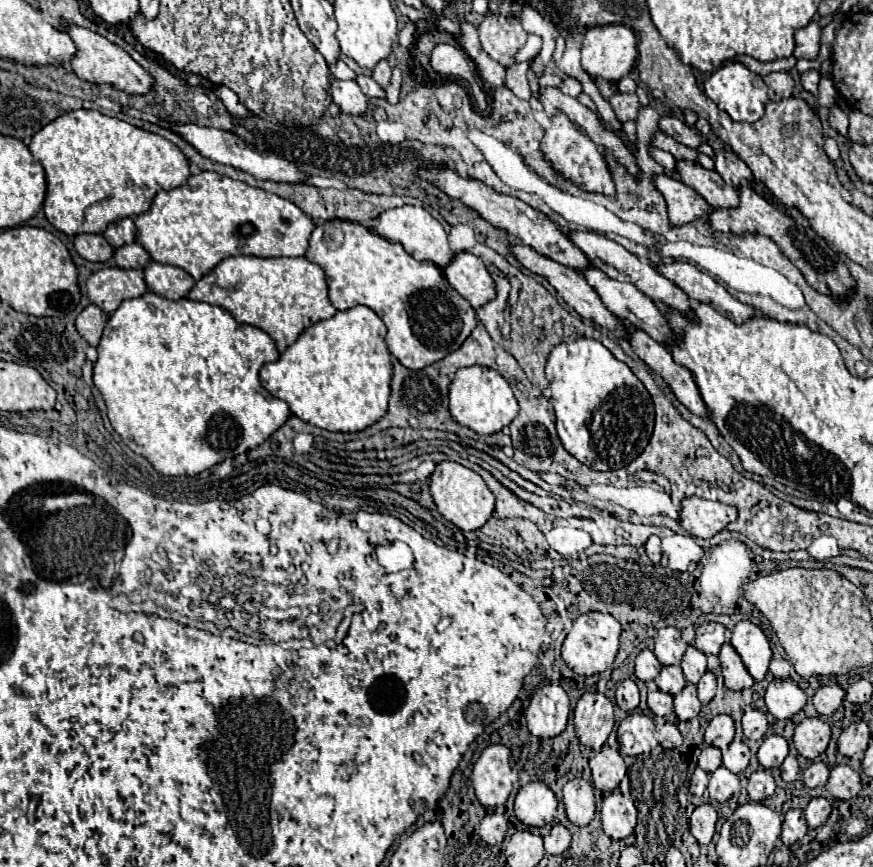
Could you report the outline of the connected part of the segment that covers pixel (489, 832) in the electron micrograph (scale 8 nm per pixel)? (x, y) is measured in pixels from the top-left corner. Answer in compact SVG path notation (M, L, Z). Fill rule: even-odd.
M490 813L480 821L480 837L488 845L498 845L508 833L508 819L504 813Z

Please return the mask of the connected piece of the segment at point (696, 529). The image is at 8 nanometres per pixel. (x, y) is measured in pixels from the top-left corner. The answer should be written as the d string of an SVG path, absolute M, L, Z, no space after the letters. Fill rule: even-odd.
M694 495L686 497L680 505L680 525L686 529L686 533L700 539L714 537L736 519L738 509L720 501L708 501Z

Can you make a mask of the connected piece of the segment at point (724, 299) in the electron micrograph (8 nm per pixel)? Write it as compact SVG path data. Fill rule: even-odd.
M676 259L672 263L656 265L656 271L660 271L666 279L676 283L692 301L708 303L734 323L742 323L744 319L754 315L750 305L744 305L738 299L734 299L720 283L716 283L708 273L700 271L694 263Z

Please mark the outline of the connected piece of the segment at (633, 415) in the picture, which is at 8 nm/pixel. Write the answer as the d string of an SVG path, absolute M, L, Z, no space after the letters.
M580 337L570 343L556 345L546 361L546 379L552 389L558 437L564 449L580 463L586 463L596 471L612 471L628 465L644 451L654 427L654 405L650 393L630 367L618 361L600 341Z

